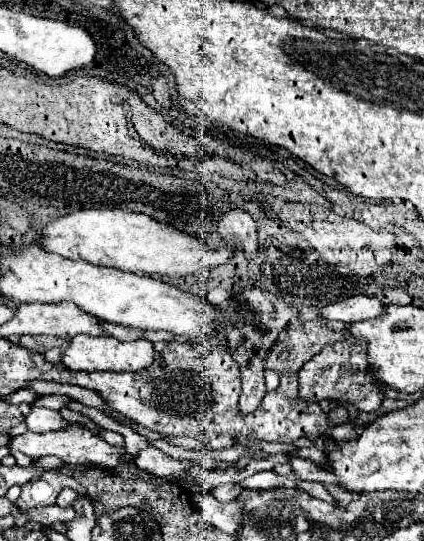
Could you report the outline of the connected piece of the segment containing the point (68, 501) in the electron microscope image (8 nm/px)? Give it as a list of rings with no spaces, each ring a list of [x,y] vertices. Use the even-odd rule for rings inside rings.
[[[62,488],[60,494],[58,494],[58,498],[56,498],[56,504],[58,504],[58,506],[72,506],[72,502],[76,500],[76,496],[78,496],[76,490],[72,490],[72,488]]]

